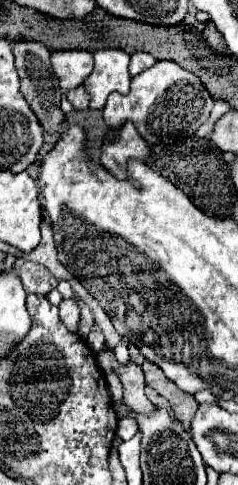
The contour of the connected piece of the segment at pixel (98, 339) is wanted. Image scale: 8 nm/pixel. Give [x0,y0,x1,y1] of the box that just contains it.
[86,325,104,353]

